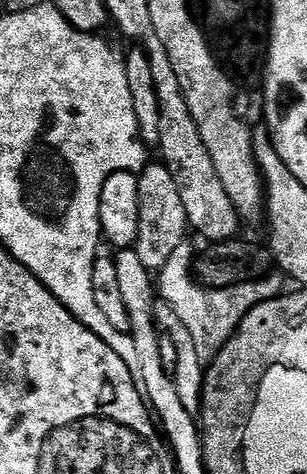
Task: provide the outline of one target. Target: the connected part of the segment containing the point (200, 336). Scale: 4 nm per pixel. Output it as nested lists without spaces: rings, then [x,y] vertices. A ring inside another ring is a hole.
[[[188,242],[182,244],[176,250],[176,254],[172,254],[172,258],[168,258],[168,262],[164,262],[164,266],[156,276],[156,292],[164,302],[168,302],[168,306],[172,306],[172,310],[176,310],[176,318],[180,318],[180,322],[184,322],[188,334],[192,334],[196,355],[206,366],[218,357],[219,350],[226,345],[235,330],[238,329],[240,322],[255,306],[283,295],[283,277],[271,274],[264,279],[237,284],[234,287],[205,288],[195,277],[196,252],[195,249],[192,250],[191,246],[192,244]]]

